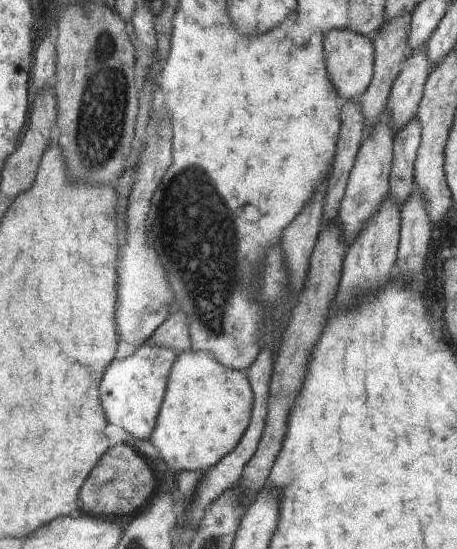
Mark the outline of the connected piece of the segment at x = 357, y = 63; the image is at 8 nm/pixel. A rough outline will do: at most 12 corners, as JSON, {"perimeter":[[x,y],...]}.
{"perimeter":[[326,35],[326,69],[344,99],[359,98],[374,75],[369,35]]}

